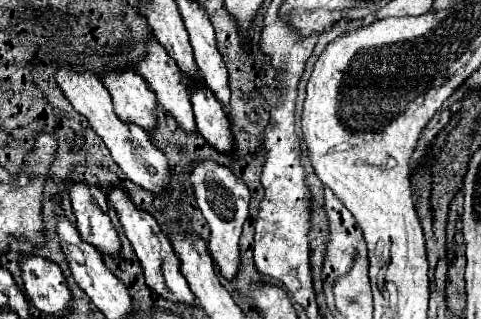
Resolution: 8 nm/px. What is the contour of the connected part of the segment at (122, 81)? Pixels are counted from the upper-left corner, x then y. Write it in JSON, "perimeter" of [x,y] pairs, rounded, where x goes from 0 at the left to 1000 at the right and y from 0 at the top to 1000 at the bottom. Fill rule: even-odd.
{"perimeter":[[[279,223],[258,229],[220,229],[216,266],[233,298],[241,361],[262,379],[295,398],[304,417],[324,404],[324,304],[308,279],[304,254]]]}

